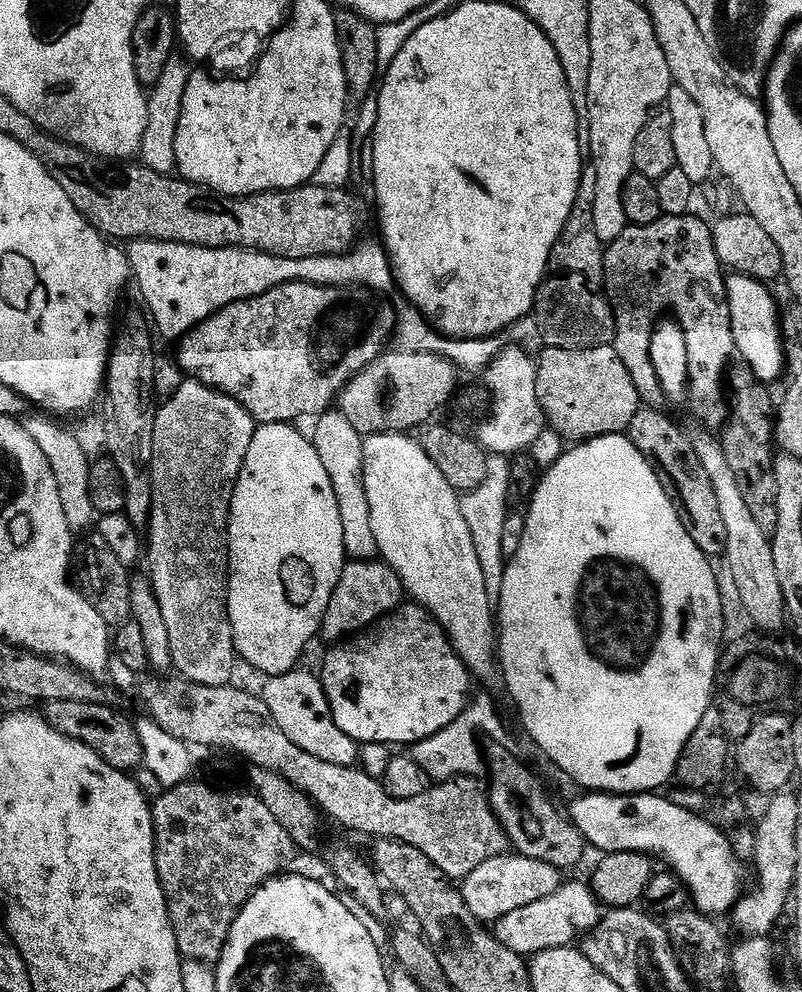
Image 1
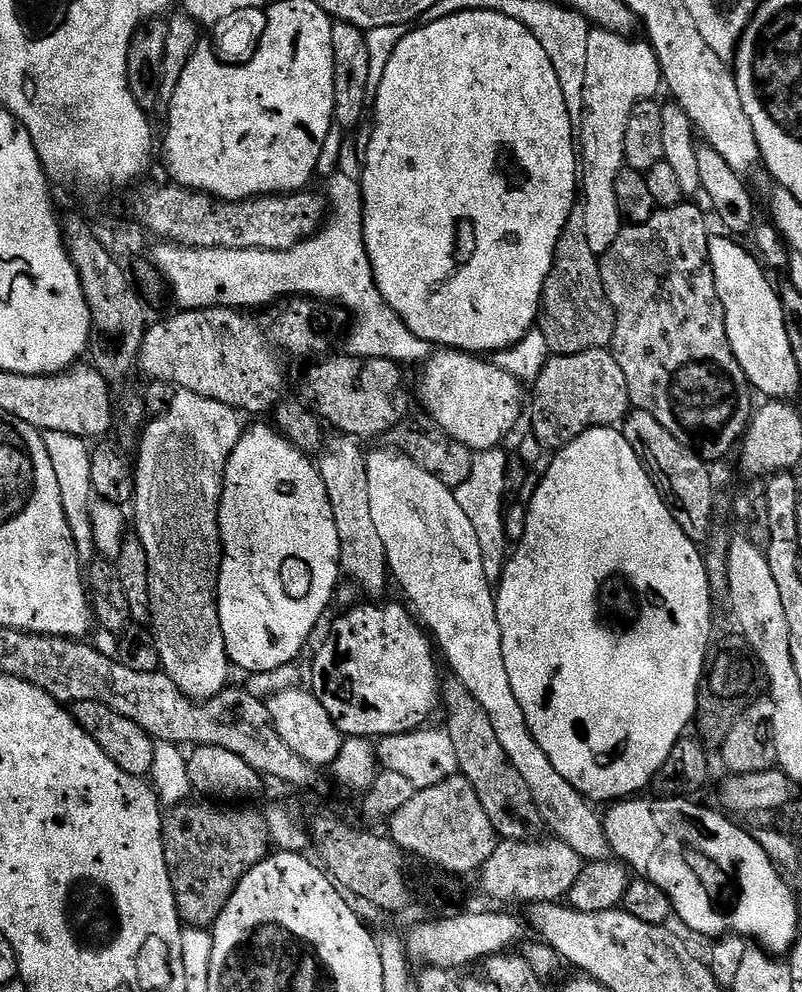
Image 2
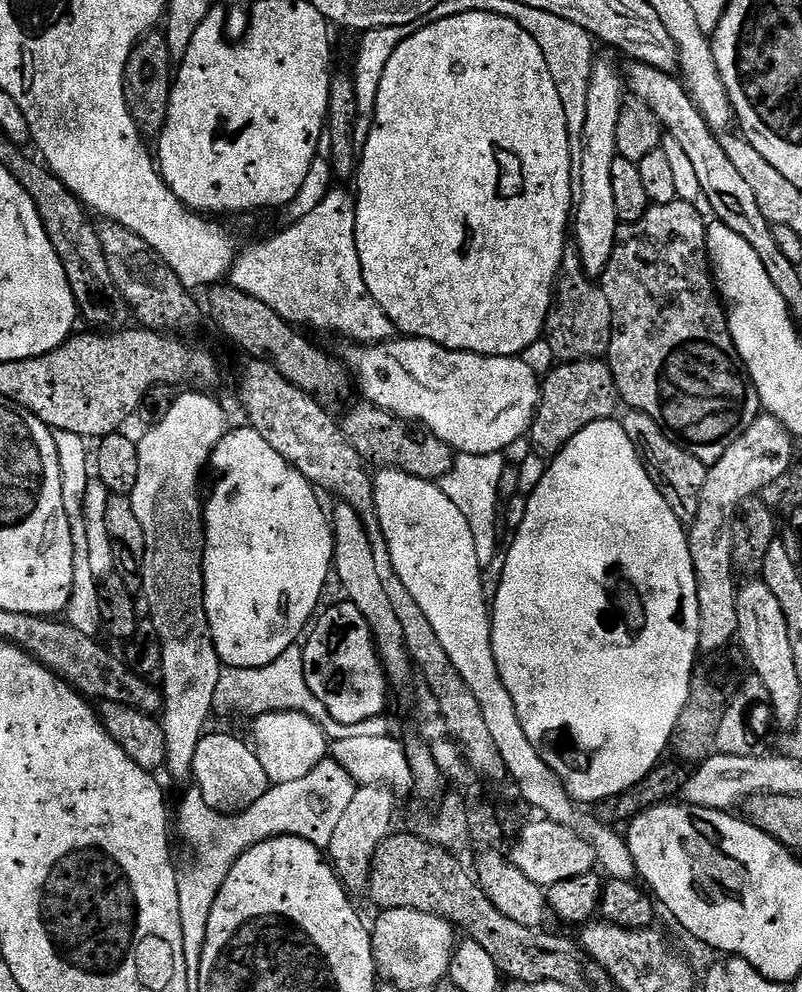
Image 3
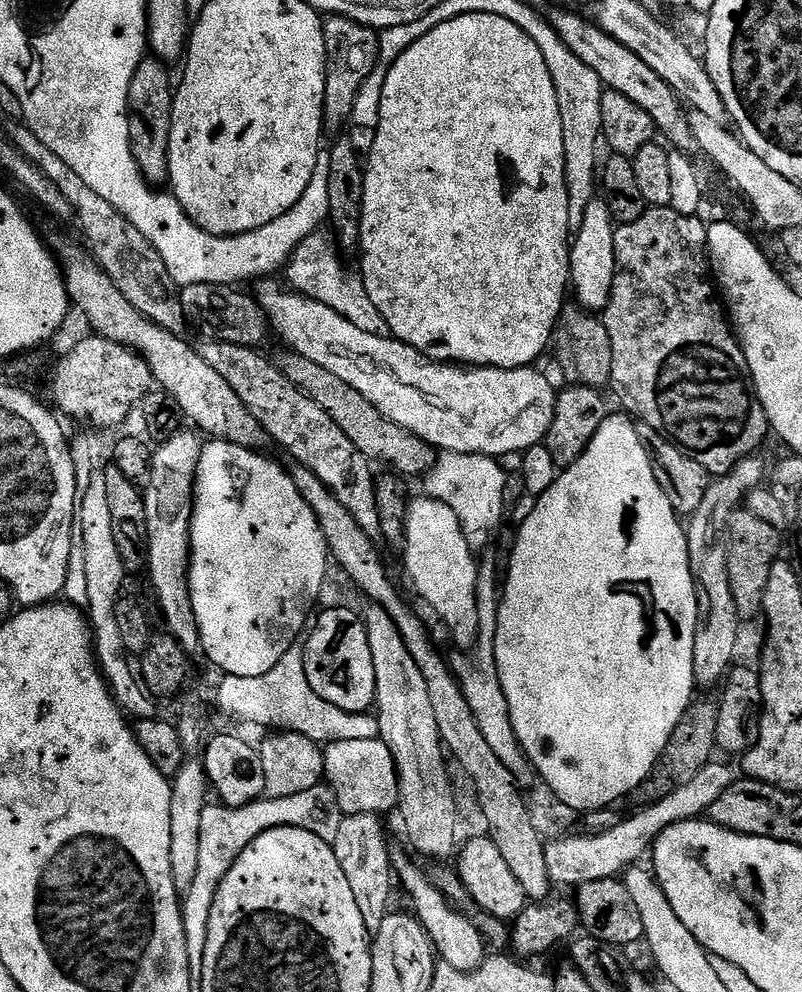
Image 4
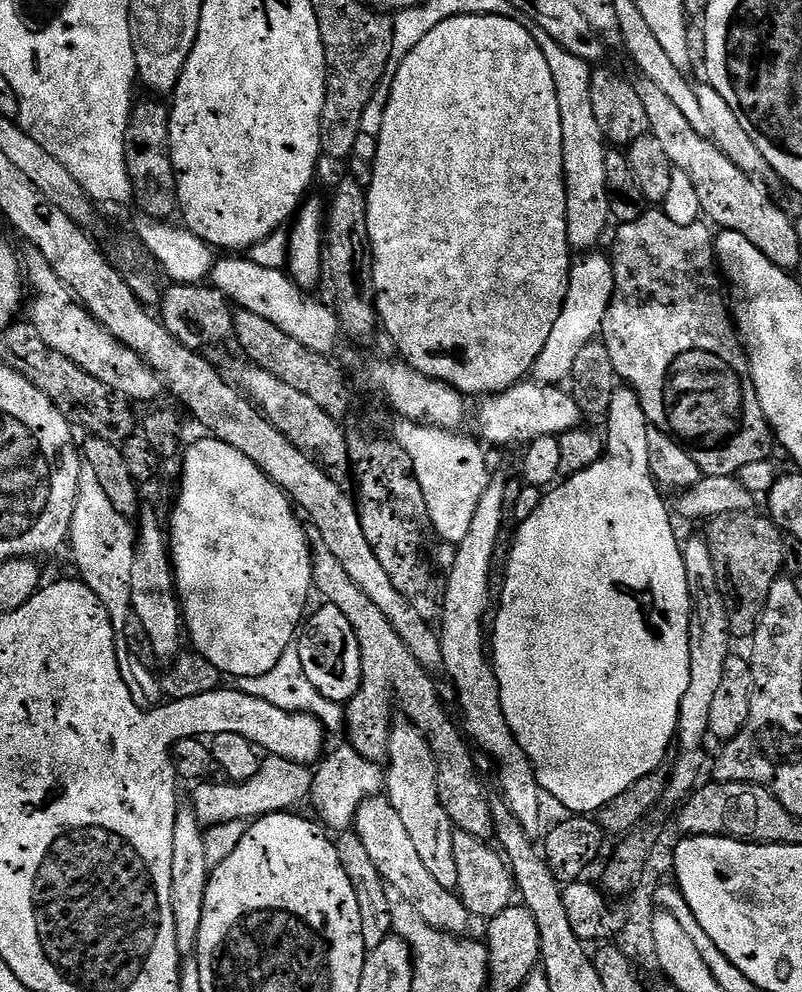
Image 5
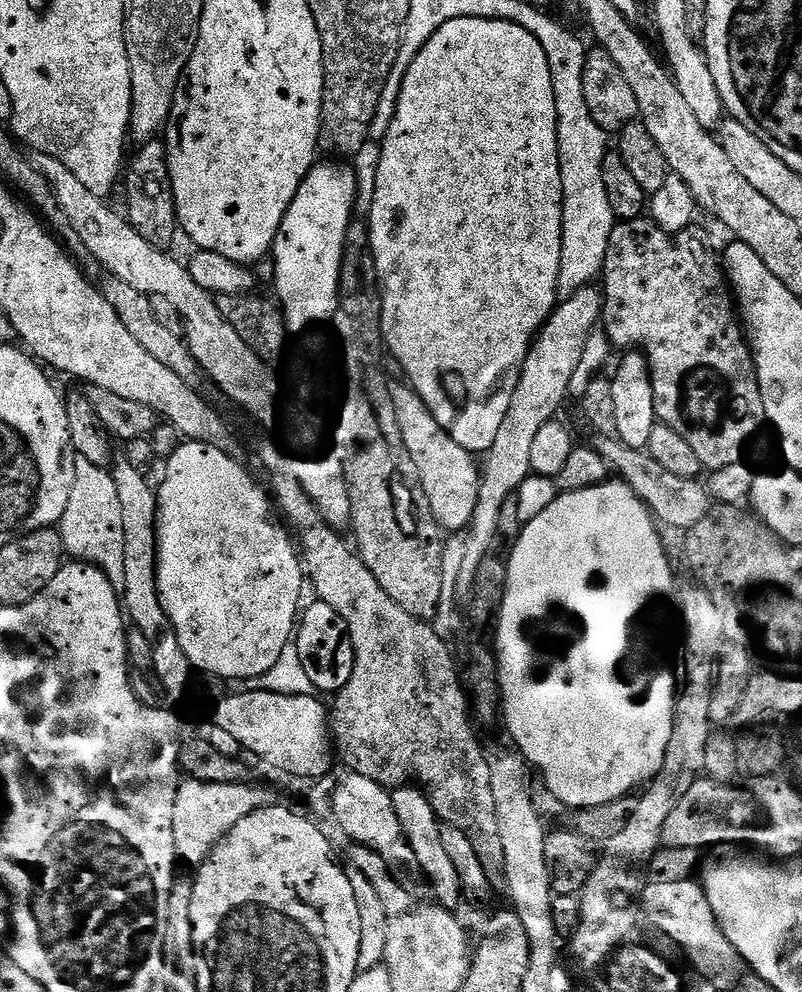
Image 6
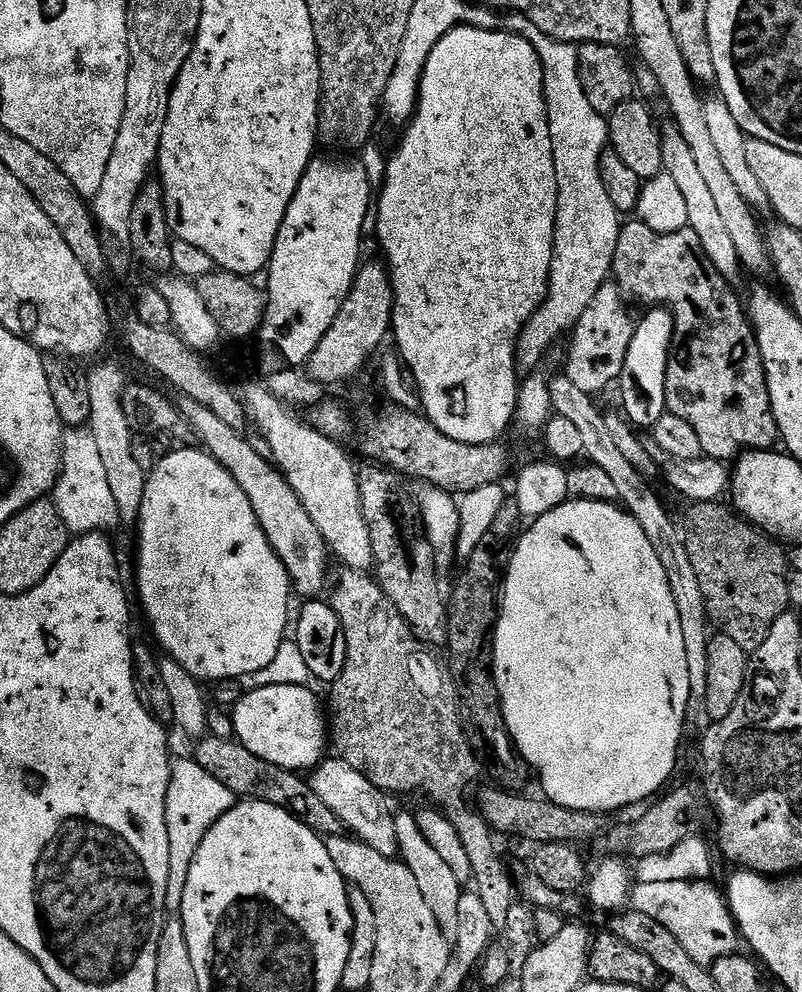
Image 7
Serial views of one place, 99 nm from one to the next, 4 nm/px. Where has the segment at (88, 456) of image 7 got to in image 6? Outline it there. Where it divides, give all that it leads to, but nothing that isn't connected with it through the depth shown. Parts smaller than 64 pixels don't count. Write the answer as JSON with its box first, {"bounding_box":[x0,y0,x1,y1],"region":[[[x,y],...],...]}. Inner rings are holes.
{"bounding_box":[58,458,126,589],"region":[[[83,458],[77,459],[74,490],[70,490],[70,502],[66,502],[66,514],[62,514],[58,531],[69,557],[98,566],[116,589],[123,589],[126,578],[126,529],[122,523],[118,486],[114,486],[114,478],[107,467]]]}

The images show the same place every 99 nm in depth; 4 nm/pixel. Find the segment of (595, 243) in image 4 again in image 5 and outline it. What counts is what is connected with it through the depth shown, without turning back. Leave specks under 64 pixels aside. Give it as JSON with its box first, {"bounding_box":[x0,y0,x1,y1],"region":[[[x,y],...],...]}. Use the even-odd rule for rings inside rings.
{"bounding_box":[531,250,615,386],"region":[[[592,250],[581,255],[573,263],[572,273],[568,276],[566,302],[562,306],[562,314],[558,314],[558,322],[554,322],[553,328],[550,329],[550,338],[546,341],[546,346],[542,346],[542,354],[538,354],[531,370],[535,379],[542,384],[560,386],[571,377],[578,354],[603,333],[606,310],[610,310],[615,289],[612,261],[605,253],[603,256],[600,250]]]}

